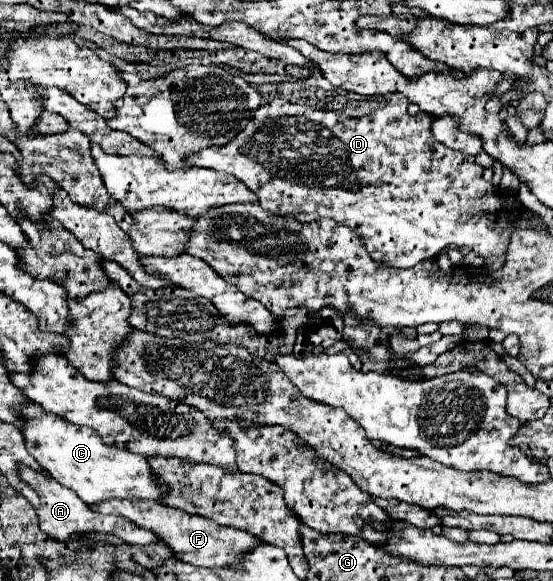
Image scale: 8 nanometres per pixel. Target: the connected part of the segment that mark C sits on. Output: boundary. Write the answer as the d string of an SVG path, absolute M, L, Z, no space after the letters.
M26 403L18 413L24 421L22 435L30 455L44 471L48 471L60 485L72 489L84 503L90 505L112 497L162 501L162 487L158 481L152 479L146 459L138 453L118 449L116 445L104 445L104 441L100 441L100 435L94 429L72 425L56 417L54 413L48 413L36 403Z

